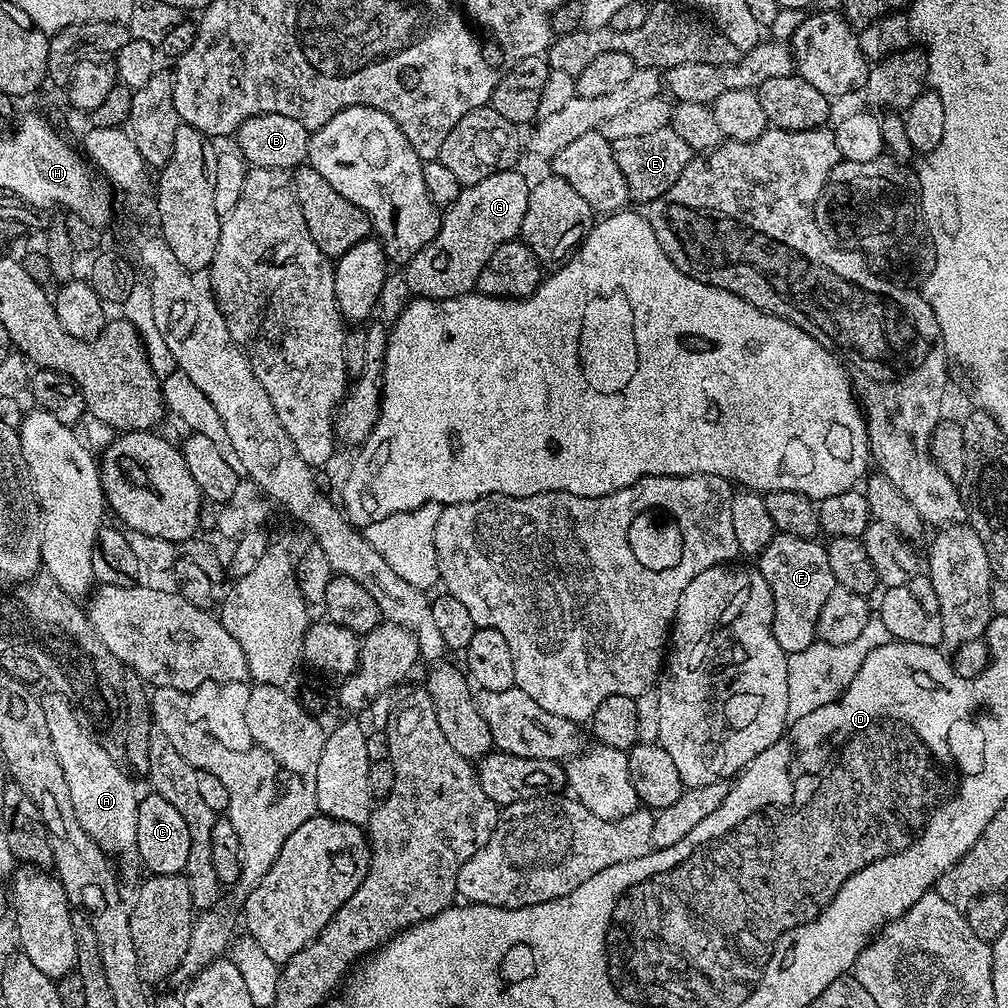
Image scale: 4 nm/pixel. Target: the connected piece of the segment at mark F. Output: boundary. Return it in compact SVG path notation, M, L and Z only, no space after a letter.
M779 533L758 557L758 567L774 602L772 633L778 646L786 653L806 650L817 643L816 627L826 598L837 588L834 570L830 570L827 547L816 540L798 538L794 534Z

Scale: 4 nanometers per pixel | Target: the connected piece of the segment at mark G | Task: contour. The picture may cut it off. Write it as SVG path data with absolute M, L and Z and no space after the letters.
M520 170L490 174L482 182L461 187L458 202L443 209L438 234L403 269L411 295L445 300L473 291L490 254L519 237L528 209L529 187L530 180Z

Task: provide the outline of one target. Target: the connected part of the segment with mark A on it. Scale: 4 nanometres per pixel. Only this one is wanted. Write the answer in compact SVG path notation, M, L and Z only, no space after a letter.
M59 694L40 696L42 714L46 714L46 727L50 729L50 743L54 746L54 754L58 754L58 766L62 766L62 774L66 774L66 786L70 786L70 799L74 802L74 814L78 814L78 822L82 822L82 830L94 838L94 842L109 857L136 856L136 831L138 830L138 791L132 785L133 777L123 767L116 765L116 760L96 741L97 737L89 732L80 722L80 717L72 703Z

